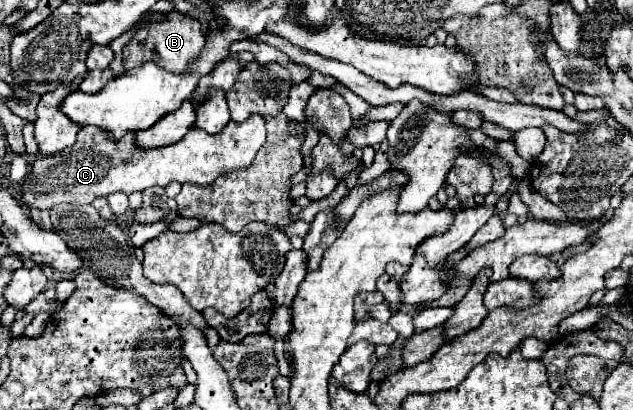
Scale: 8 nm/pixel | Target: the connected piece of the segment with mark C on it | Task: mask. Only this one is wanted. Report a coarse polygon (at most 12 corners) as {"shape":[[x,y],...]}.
{"shape":[[265,118],[193,128],[139,150],[97,126],[73,148],[35,158],[31,208],[91,204],[173,180],[209,186],[247,168]]}

